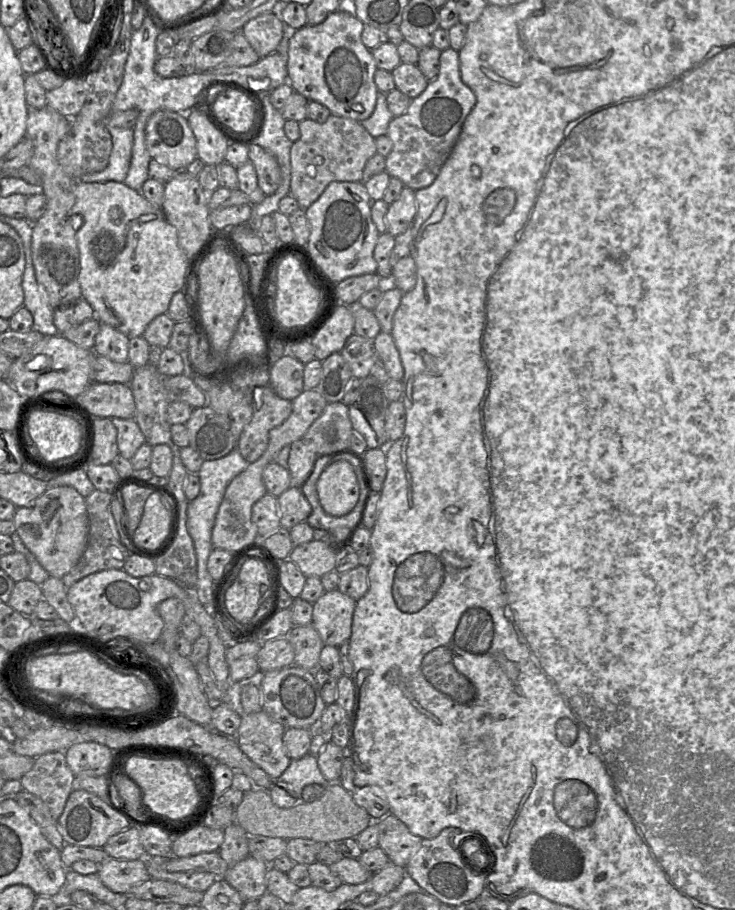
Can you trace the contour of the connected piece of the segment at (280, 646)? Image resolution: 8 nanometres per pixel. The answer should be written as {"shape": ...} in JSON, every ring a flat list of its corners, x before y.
{"shape":[[286,637,263,642,257,662,261,673,291,666,294,663,294,648]]}

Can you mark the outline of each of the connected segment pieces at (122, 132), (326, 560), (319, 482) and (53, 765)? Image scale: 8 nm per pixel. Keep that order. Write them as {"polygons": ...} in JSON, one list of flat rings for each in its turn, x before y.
{"polygons":[[[107,119,107,130,111,135,113,146,107,167,100,172,83,175,80,181,85,183,108,181,124,183,132,157,133,129,123,129,109,125]],[[313,539,310,542,294,546,289,560,297,565,306,578,321,578,336,568,339,556,333,552,332,546,324,541]],[[343,455,328,465,315,481,322,509,340,517,350,513,359,499,359,483,349,456]],[[65,751,48,752,36,757,32,768,20,782,23,790,39,797,57,820,75,789,75,775,67,765]]]}

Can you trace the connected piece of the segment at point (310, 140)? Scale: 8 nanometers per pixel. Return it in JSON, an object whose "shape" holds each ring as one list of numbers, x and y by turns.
{"shape":[[330,115,323,123,306,118,299,122,299,129,300,137,292,143,290,150,291,181,289,195,297,200,300,208,307,209,320,197,331,182,362,182,364,166,367,160,377,153,377,149,375,138,360,122]]}

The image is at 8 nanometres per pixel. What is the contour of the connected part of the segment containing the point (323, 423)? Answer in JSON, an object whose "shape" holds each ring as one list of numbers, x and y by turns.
{"shape":[[342,401,330,402,302,439,313,447,315,457,325,456,350,447,352,430,348,406]]}

